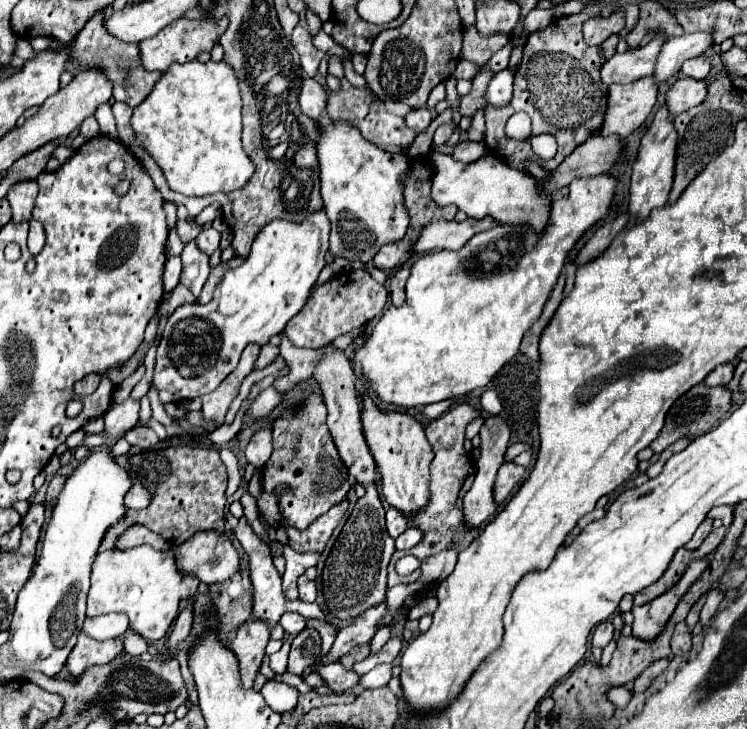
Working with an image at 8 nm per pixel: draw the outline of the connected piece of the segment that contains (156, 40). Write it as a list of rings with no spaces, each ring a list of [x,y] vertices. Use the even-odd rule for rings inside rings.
[[[177,19],[177,23],[169,23],[165,31],[159,31],[155,37],[149,37],[139,43],[141,65],[145,67],[145,71],[163,73],[173,63],[185,63],[189,59],[195,59],[201,51],[211,51],[225,29],[227,29],[227,19],[221,19],[217,23],[213,19],[197,19],[197,21]]]

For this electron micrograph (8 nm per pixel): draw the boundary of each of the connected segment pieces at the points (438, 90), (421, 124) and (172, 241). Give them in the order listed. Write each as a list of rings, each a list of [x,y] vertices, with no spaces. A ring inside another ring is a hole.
[[[440,83],[437,85],[430,93],[427,101],[427,107],[433,109],[437,103],[445,99],[446,97],[446,88],[445,83]]]
[[[411,109],[411,113],[405,117],[405,121],[407,121],[407,125],[409,125],[413,131],[421,133],[421,131],[425,131],[425,129],[429,127],[429,123],[433,121],[433,113],[431,113],[429,109]]]
[[[171,229],[171,233],[169,233],[169,241],[167,241],[167,255],[169,255],[169,257],[179,255],[179,253],[181,253],[181,249],[183,249],[183,241],[179,239],[177,231],[175,231],[175,229]]]

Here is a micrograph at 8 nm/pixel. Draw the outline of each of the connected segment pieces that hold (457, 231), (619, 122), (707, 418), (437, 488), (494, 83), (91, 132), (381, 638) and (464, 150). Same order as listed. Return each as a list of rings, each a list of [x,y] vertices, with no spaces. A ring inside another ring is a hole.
[[[431,219],[421,229],[421,237],[417,237],[417,245],[413,245],[411,253],[427,253],[427,251],[439,251],[439,249],[457,251],[473,235],[487,231],[495,225],[497,223],[493,219],[483,219],[483,221],[465,219],[463,223],[445,221],[445,219]]]
[[[643,77],[631,85],[611,85],[609,95],[607,95],[607,113],[605,113],[605,123],[601,123],[601,131],[595,131],[599,135],[617,135],[625,139],[631,135],[635,129],[643,125],[643,121],[649,117],[653,105],[657,101],[657,85],[653,83],[651,77]]]
[[[705,383],[695,385],[695,387],[689,389],[685,395],[679,397],[679,407],[673,407],[673,409],[667,413],[665,427],[663,427],[663,431],[659,433],[659,437],[651,443],[651,449],[653,449],[655,453],[661,453],[663,449],[667,449],[671,443],[675,443],[675,441],[681,439],[681,437],[695,439],[695,437],[707,433],[709,429],[713,429],[713,427],[725,417],[725,413],[727,413],[729,409],[731,409],[731,391],[729,391],[725,385],[717,385],[717,387],[707,387]]]
[[[459,403],[455,407],[451,407],[449,411],[445,411],[441,417],[437,417],[435,421],[431,421],[425,429],[425,435],[427,435],[427,441],[431,443],[433,447],[433,461],[431,461],[431,503],[427,509],[423,509],[419,515],[413,517],[413,525],[423,529],[425,531],[425,539],[409,549],[409,551],[395,551],[393,557],[391,557],[391,563],[389,563],[389,575],[387,575],[387,587],[393,587],[393,585],[399,585],[399,583],[413,583],[417,581],[417,577],[421,575],[421,571],[413,571],[411,575],[407,577],[399,577],[395,573],[395,561],[401,559],[403,555],[415,555],[419,561],[427,559],[429,555],[435,555],[451,545],[457,543],[457,549],[465,549],[479,533],[479,529],[471,529],[471,531],[461,531],[461,535],[457,533],[463,525],[463,519],[461,519],[461,509],[463,509],[463,495],[469,491],[473,479],[475,479],[475,465],[471,461],[471,455],[463,449],[463,441],[465,441],[465,427],[477,419],[481,413],[479,409],[467,405],[467,403]]]
[[[503,69],[495,73],[495,77],[491,79],[487,89],[487,99],[491,105],[505,107],[511,101],[511,95],[513,95],[513,71]]]
[[[87,117],[81,127],[79,127],[79,133],[85,137],[85,139],[91,139],[91,137],[97,137],[99,135],[99,123],[95,117]]]
[[[381,627],[377,633],[375,633],[375,637],[371,639],[371,651],[373,653],[377,653],[387,641],[389,641],[389,637],[391,637],[391,627]]]
[[[461,141],[455,151],[453,151],[453,157],[461,163],[473,163],[481,157],[487,155],[487,149],[483,143],[475,143],[475,141]]]

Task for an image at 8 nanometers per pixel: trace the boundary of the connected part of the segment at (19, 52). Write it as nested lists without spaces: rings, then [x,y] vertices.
[[[19,39],[17,49],[15,49],[15,55],[17,55],[17,57],[21,57],[21,59],[25,59],[25,61],[29,61],[29,59],[35,59],[35,57],[37,57],[37,51],[31,47],[31,43],[29,43],[29,41]]]

